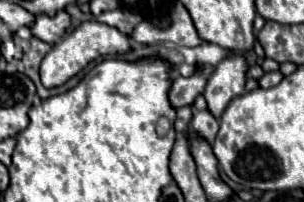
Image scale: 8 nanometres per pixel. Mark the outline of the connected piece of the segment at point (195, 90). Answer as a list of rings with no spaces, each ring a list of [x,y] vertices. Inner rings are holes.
[[[197,62],[197,70],[193,76],[189,76],[187,80],[175,80],[173,82],[173,90],[169,92],[169,98],[173,102],[175,108],[181,108],[181,106],[189,106],[193,104],[193,100],[203,94],[205,90],[205,84],[209,80],[209,76],[213,74],[213,66],[209,64],[201,64]]]

